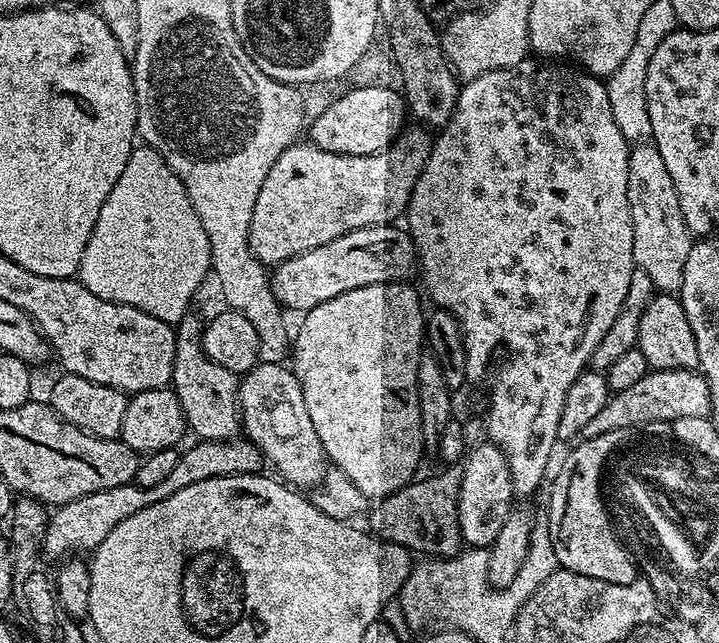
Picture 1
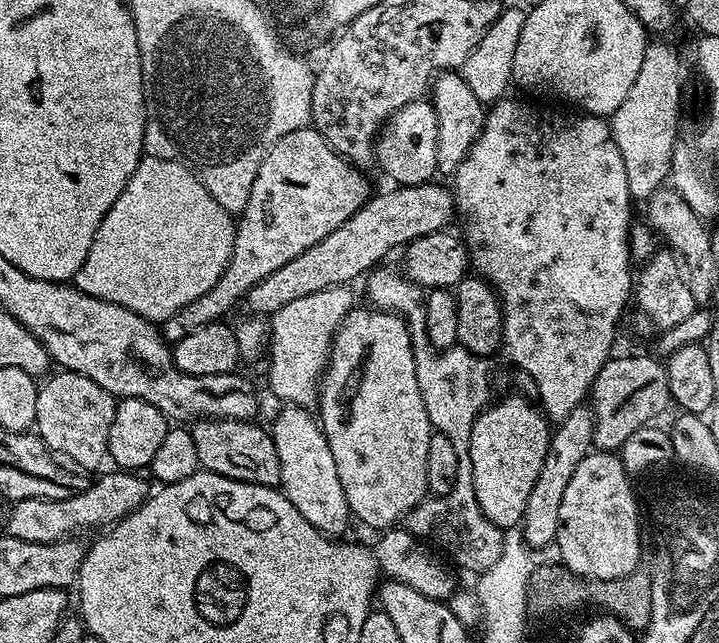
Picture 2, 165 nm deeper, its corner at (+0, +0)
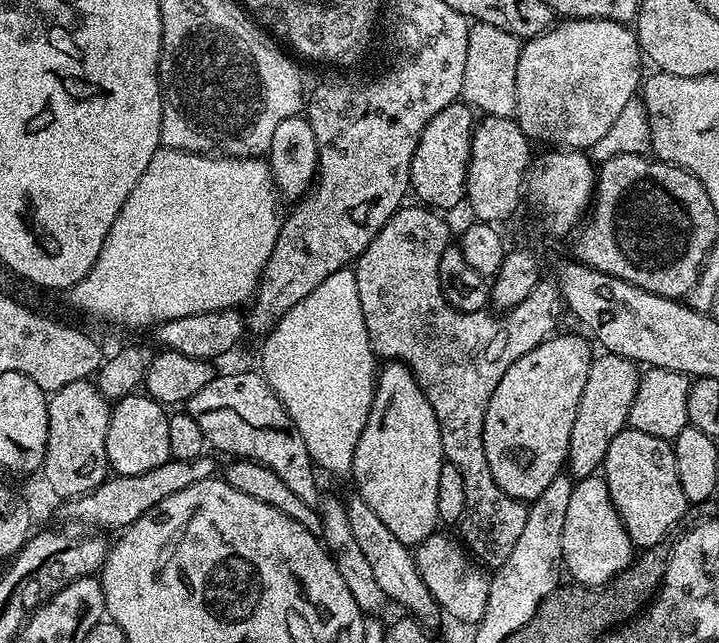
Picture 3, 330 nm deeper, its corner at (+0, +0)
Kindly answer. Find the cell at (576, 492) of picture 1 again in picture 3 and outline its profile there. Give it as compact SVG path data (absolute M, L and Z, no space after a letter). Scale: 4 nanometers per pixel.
M603 475L579 477L572 485L570 507L562 526L563 567L577 585L598 589L608 584L634 559L634 545L614 502Z

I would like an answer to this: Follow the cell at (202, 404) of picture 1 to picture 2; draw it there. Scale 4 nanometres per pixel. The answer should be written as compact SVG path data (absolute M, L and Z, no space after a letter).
M200 420L195 421L190 428L197 449L198 460L203 471L222 474L223 477L234 478L235 481L250 482L251 484L277 487L281 480L281 463L278 452L274 447L271 433L264 427L260 428L256 422L247 420Z

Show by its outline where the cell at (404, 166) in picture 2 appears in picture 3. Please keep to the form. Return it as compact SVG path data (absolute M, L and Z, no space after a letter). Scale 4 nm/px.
M457 102L446 106L446 110L438 110L434 118L422 130L422 138L414 150L414 158L410 166L410 188L416 192L417 201L436 210L456 208L465 199L464 183L468 177L468 159L470 158L470 142L474 127L474 112L469 105Z

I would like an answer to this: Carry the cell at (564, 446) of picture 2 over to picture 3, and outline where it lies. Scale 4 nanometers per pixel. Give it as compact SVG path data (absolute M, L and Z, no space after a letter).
M600 354L593 359L582 391L582 402L578 402L574 430L570 430L566 468L573 477L590 476L601 471L610 442L614 442L616 435L627 425L641 375L641 369L633 360L611 354Z

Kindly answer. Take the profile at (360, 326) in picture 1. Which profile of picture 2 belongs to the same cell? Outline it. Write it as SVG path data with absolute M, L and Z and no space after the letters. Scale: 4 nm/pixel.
M353 307L336 328L327 368L319 383L318 423L326 434L326 442L330 442L330 454L334 454L342 490L346 490L349 513L368 528L388 530L399 525L410 509L429 495L426 453L434 429L418 390L408 324L395 312L363 307Z

